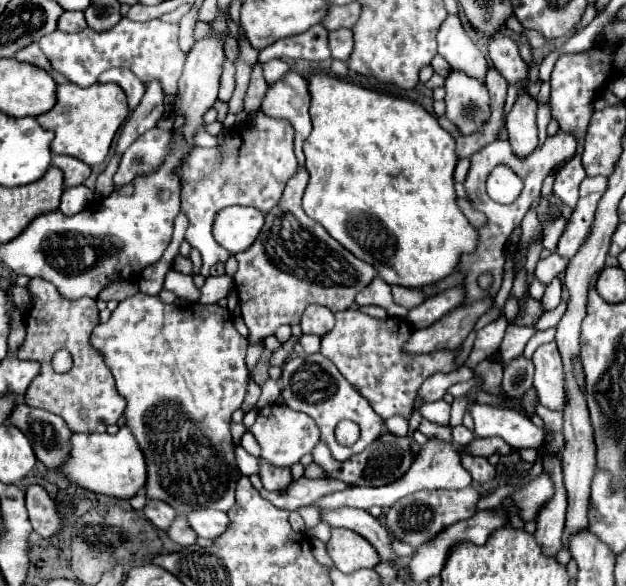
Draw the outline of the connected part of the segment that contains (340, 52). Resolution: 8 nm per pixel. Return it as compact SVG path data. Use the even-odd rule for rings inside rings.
M337 29L329 33L329 47L333 59L349 59L353 51L353 31L351 29Z

